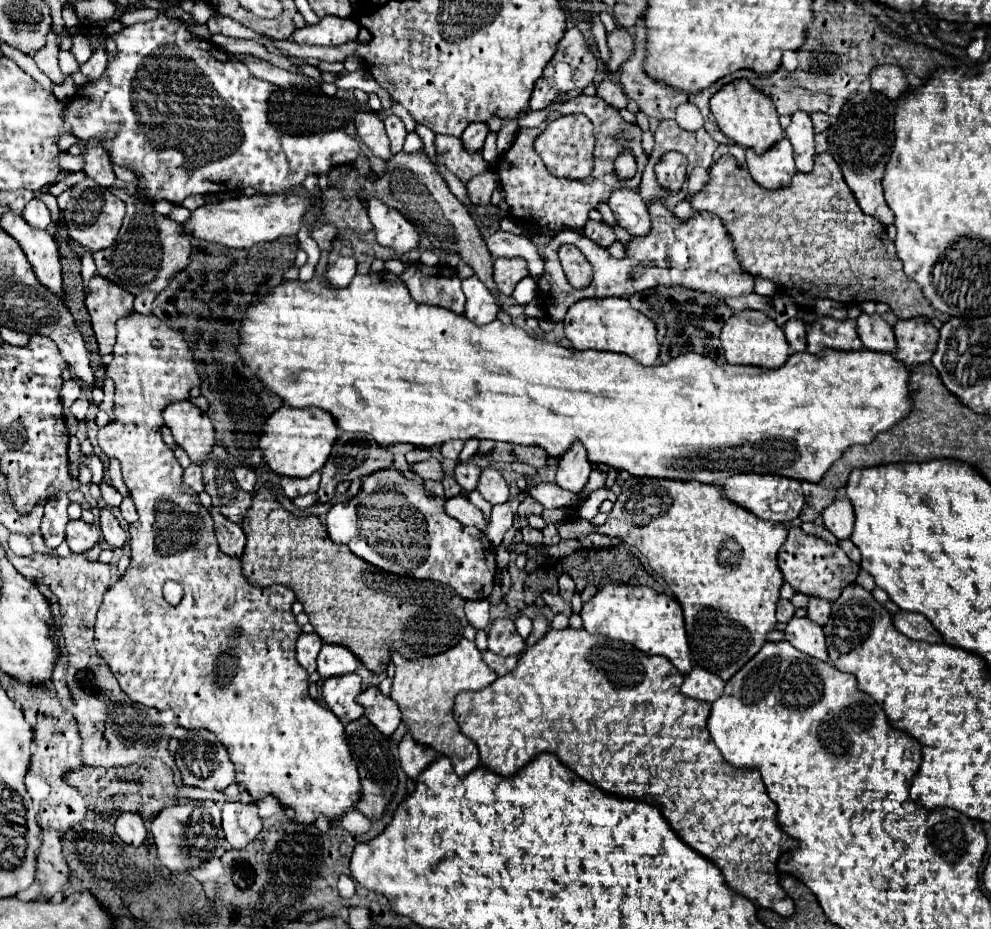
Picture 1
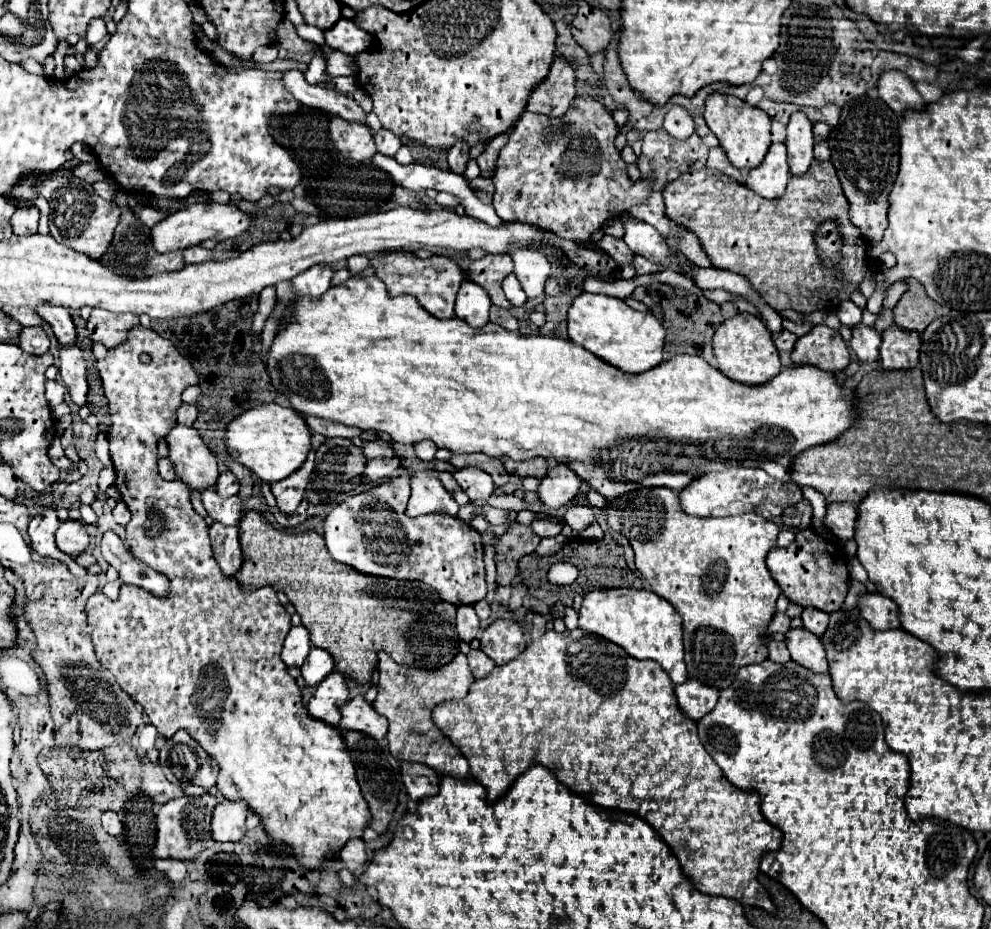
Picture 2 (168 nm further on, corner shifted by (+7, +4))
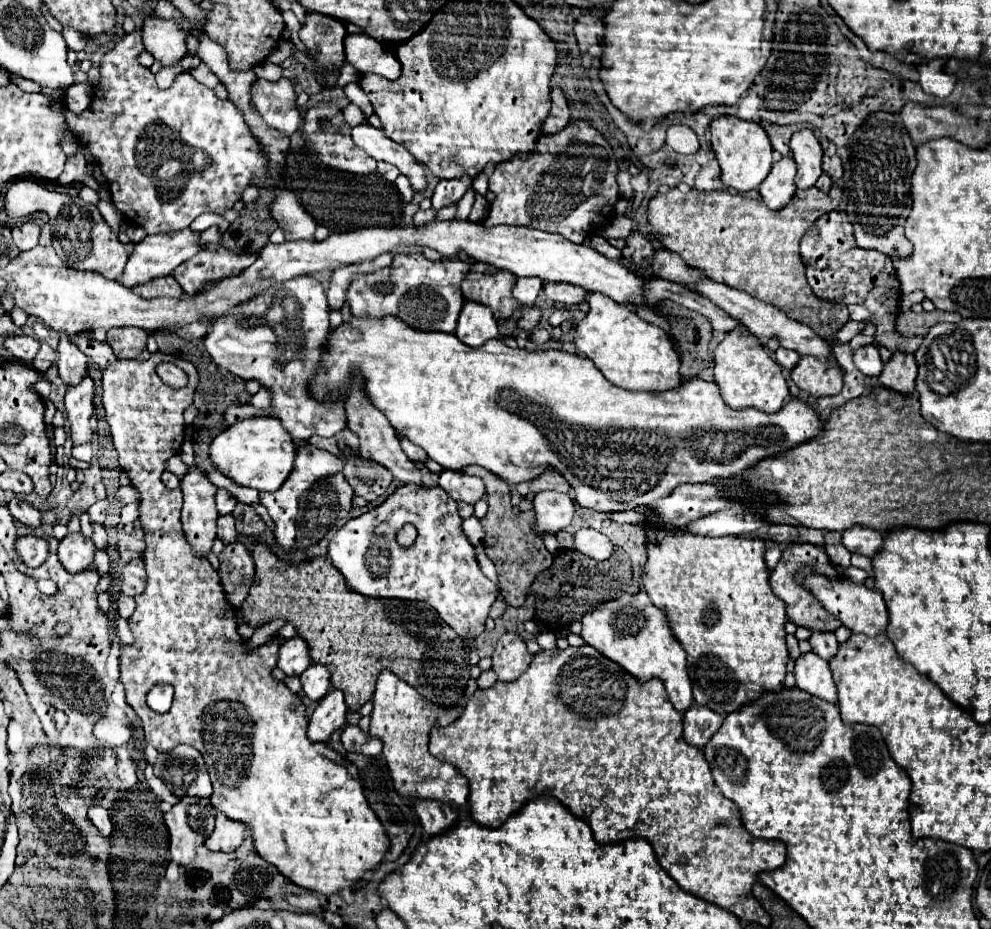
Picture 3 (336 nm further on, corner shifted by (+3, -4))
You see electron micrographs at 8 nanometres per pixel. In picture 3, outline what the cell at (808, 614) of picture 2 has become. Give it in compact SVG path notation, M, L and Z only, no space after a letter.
M812 632L808 642L812 646L812 652L822 656L824 660L830 660L838 650L838 640L834 632Z

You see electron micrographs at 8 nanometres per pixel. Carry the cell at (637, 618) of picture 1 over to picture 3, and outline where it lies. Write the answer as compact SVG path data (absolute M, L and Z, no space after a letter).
M640 590L634 596L624 594L616 600L598 604L596 610L588 612L582 618L580 634L586 640L586 644L600 650L606 658L618 662L626 672L636 676L640 682L646 682L654 676L660 678L666 686L668 700L674 704L676 710L684 712L694 702L686 664L686 650L678 644L678 638L670 628L666 612L656 608L644 590Z

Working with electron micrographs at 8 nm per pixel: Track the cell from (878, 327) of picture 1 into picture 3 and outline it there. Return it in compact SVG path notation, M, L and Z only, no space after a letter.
M874 344L860 346L854 352L854 364L862 370L862 374L866 374L870 378L872 376L880 376L880 372L882 372L882 360L880 360L878 348Z

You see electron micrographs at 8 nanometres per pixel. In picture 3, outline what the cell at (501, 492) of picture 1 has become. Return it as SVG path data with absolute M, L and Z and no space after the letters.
M442 470L434 476L438 486L442 486L452 500L462 500L468 504L476 504L486 496L486 488L482 478L478 476L466 476L454 470Z

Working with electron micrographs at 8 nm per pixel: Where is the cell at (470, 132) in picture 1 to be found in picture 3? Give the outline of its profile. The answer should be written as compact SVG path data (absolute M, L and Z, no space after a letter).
M462 174L460 178L454 178L454 180L440 180L432 194L432 206L436 210L440 210L442 206L456 204L470 186L472 186L472 180L466 174Z

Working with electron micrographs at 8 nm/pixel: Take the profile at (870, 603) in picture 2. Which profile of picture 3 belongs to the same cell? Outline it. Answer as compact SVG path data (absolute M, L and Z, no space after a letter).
M800 570L798 572L798 580L812 590L812 594L822 602L822 606L832 612L836 618L840 618L840 622L850 628L854 634L866 634L866 636L878 636L886 632L888 626L888 608L884 604L884 598L878 590L870 590L864 584L852 584L850 580L842 578L836 582L826 580L824 576L812 572L812 570Z

